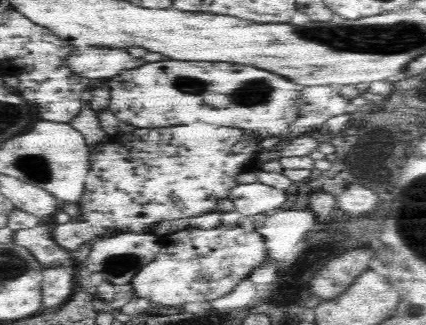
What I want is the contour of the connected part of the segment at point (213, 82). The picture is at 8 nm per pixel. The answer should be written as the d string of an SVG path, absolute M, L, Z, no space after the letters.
M162 60L162 62L150 62L144 64L136 70L126 70L122 74L118 74L116 78L110 78L110 90L112 90L112 100L110 100L109 110L112 114L122 122L128 122L136 128L170 128L170 126L178 126L178 124L190 124L190 122L208 122L208 124L216 124L216 126L230 126L230 128L240 128L240 130L248 130L250 133L256 132L258 136L254 136L256 141L261 142L268 137L281 137L289 134L289 127L292 122L298 118L298 101L303 86L298 86L294 81L288 78L282 78L278 74L272 74L268 70L258 70L254 66L242 66L242 64L224 64L224 62L178 62L178 60Z

